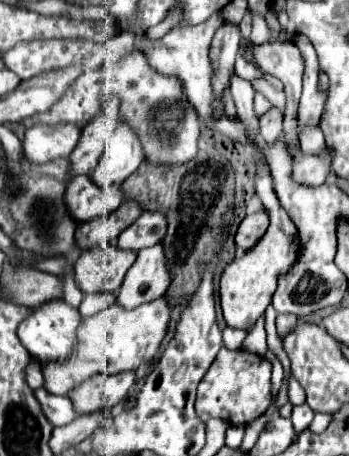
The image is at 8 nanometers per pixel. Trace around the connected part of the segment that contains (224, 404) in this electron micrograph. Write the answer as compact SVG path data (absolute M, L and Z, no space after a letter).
M226 347L220 349L218 357L214 359L212 367L204 375L204 379L198 385L198 399L196 399L196 413L206 423L208 419L224 419L230 425L248 425L260 415L266 413L266 409L272 403L272 365L254 353L248 353L244 349L230 351Z

